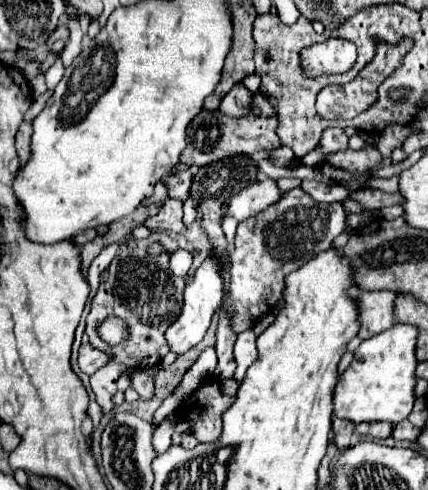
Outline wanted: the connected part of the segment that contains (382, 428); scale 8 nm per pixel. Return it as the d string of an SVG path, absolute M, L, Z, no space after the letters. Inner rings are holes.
M374 421L374 423L358 423L356 425L356 435L372 435L378 439L386 439L392 433L392 423L386 421Z

